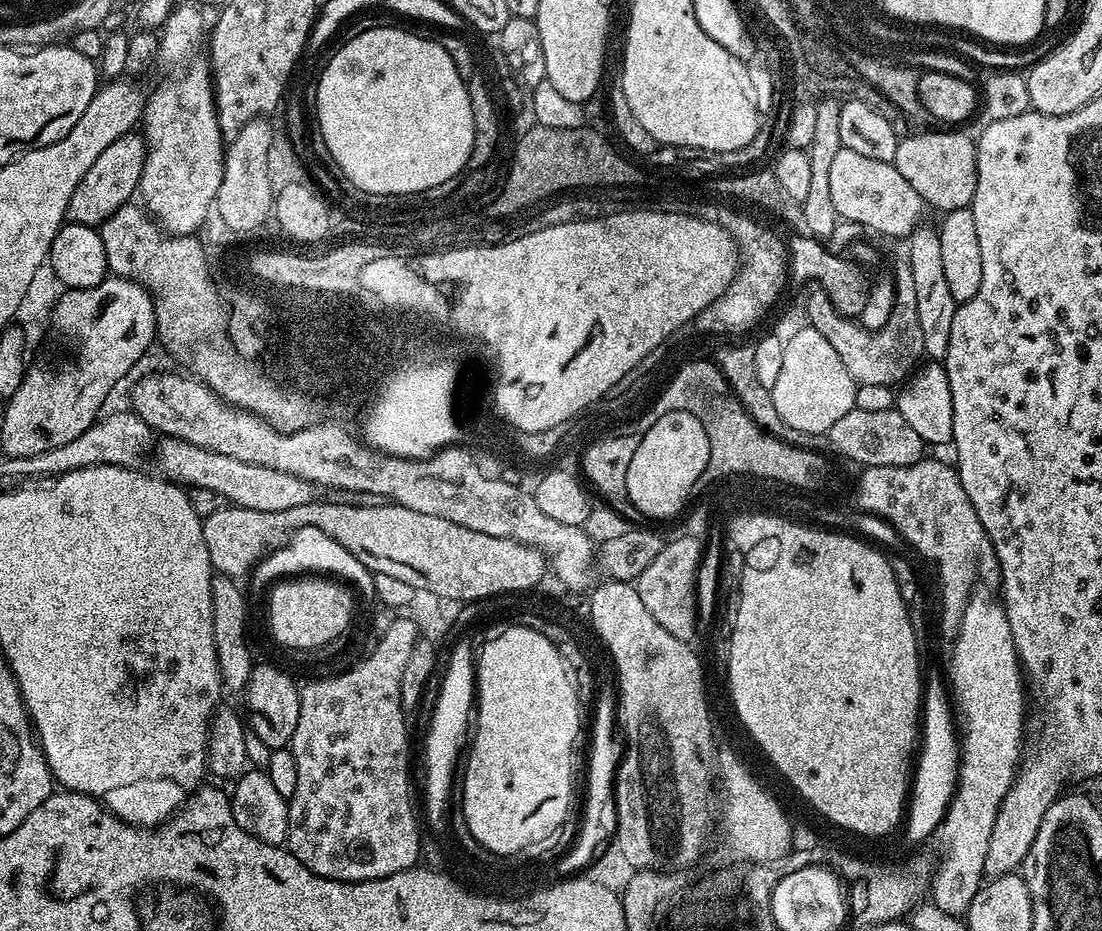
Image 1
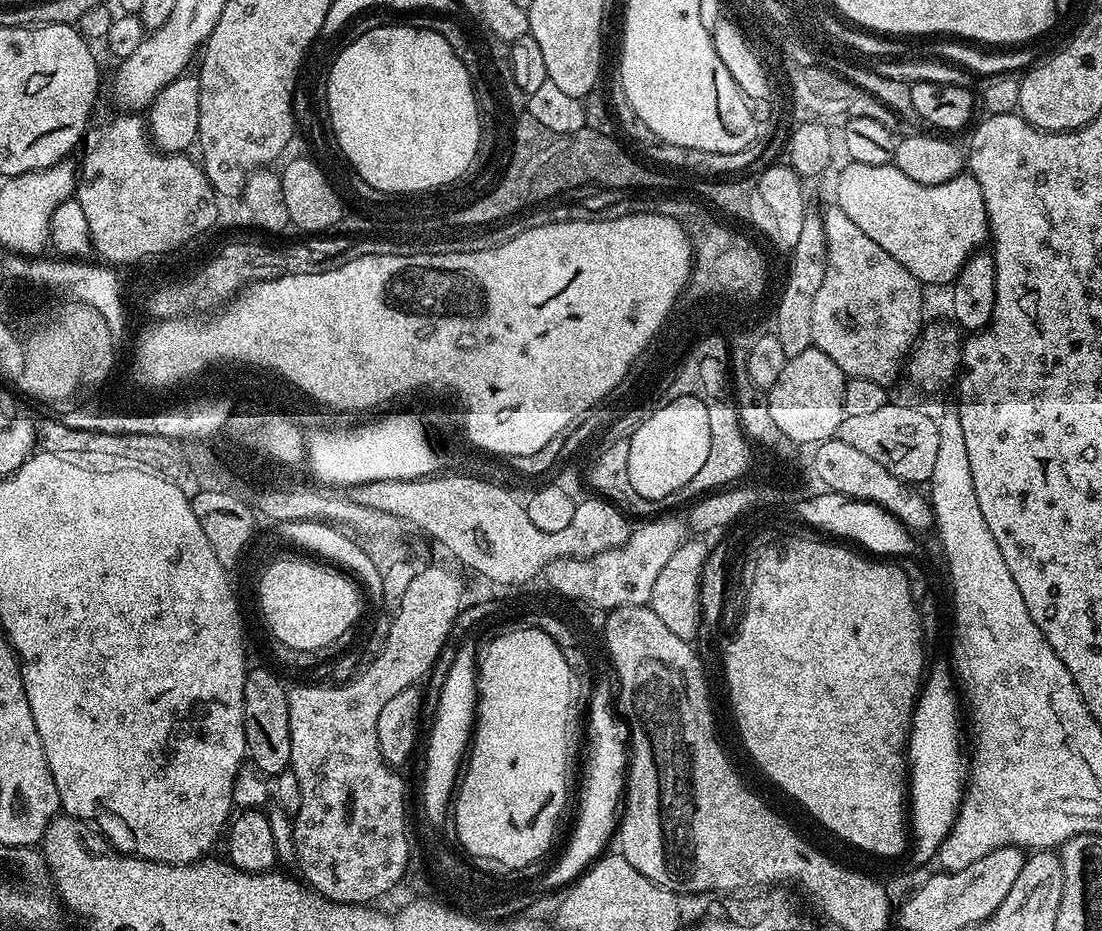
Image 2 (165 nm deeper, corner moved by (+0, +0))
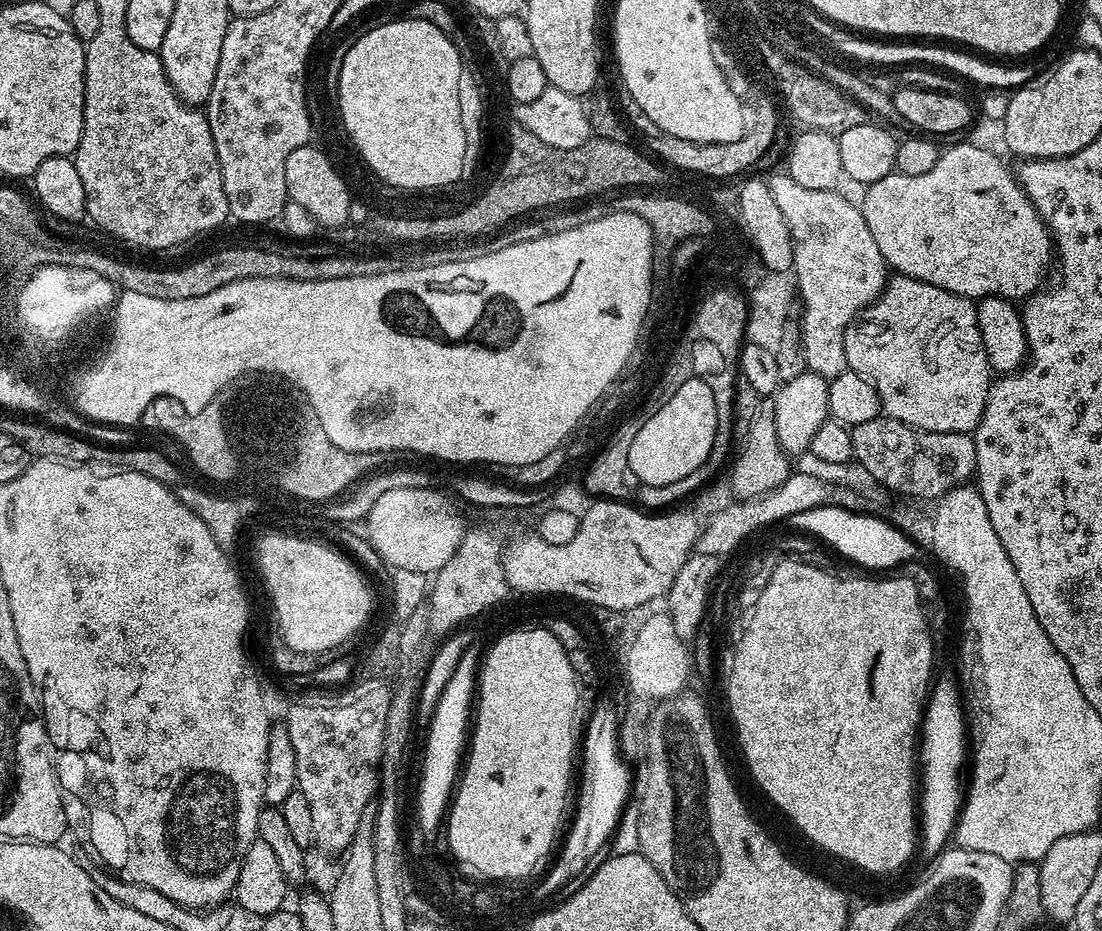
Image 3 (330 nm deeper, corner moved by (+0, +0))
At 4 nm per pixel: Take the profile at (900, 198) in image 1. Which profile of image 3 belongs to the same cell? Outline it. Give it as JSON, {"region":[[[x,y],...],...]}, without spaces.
{"region":[[[956,144],[953,148],[945,147],[940,153],[938,163],[930,169],[930,174],[902,174],[892,171],[886,178],[878,178],[878,182],[867,185],[863,189],[864,201],[858,207],[866,218],[866,226],[870,226],[870,234],[874,234],[874,242],[878,242],[878,250],[882,250],[882,258],[893,273],[910,278],[918,278],[922,282],[930,282],[930,286],[938,286],[942,290],[950,290],[950,294],[964,296],[970,301],[979,302],[985,296],[1000,296],[1004,300],[1023,302],[1040,291],[1045,283],[1044,275],[1048,267],[1054,264],[1054,245],[1052,236],[1044,220],[1034,210],[1030,198],[1020,187],[1017,173],[1012,172],[988,148],[979,148],[976,144]]]}

